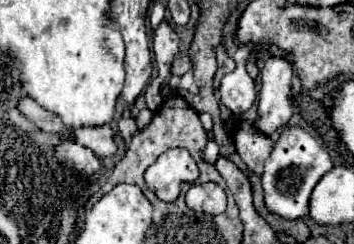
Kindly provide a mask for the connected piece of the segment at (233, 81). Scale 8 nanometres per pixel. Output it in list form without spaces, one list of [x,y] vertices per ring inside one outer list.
[[[245,42],[235,50],[233,58],[237,62],[237,68],[233,72],[225,74],[221,80],[221,86],[219,86],[221,102],[233,114],[245,114],[257,100],[255,82],[245,70],[245,64],[247,64],[247,58],[251,56],[251,52],[253,52],[253,42]]]

